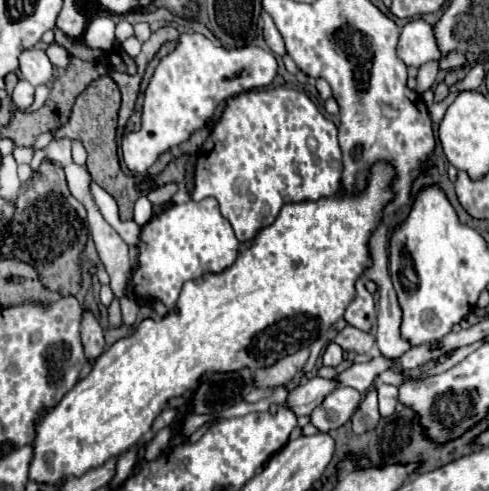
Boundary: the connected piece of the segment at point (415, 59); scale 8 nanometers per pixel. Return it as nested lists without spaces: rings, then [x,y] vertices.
[[[421,18],[409,20],[401,32],[397,54],[407,66],[423,66],[429,60],[441,60],[443,54],[437,46],[435,30]]]

